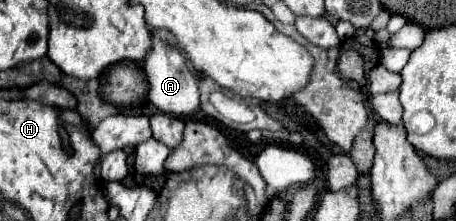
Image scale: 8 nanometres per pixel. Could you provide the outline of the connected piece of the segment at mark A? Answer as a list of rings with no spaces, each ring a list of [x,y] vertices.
[[[153,37],[151,39],[151,49],[149,49],[149,59],[145,61],[145,73],[149,79],[149,101],[161,111],[169,113],[175,117],[191,115],[193,111],[199,109],[199,91],[197,91],[197,79],[195,75],[187,69],[183,53],[169,45],[167,41]]]

